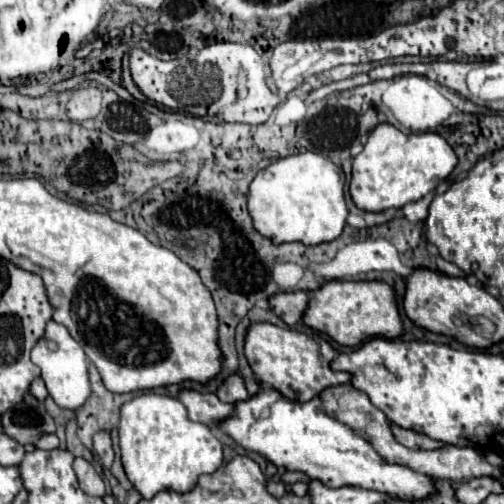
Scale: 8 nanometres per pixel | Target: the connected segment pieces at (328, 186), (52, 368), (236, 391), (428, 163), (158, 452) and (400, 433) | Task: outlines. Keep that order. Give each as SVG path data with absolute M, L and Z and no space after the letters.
M314 152L280 158L260 170L252 180L248 210L254 228L274 244L302 242L306 246L318 246L332 242L342 234L348 216L344 176L334 162Z
M50 320L46 324L44 336L32 348L32 362L42 370L42 378L46 382L46 388L60 408L76 410L88 400L88 396L90 396L88 358L86 358L82 346L70 336L70 332L62 324L58 324L54 320Z
M232 374L226 378L226 382L216 390L216 396L222 400L222 402L228 402L228 404L234 404L238 400L246 400L248 398L248 392L244 388L244 380L240 374Z
M380 124L370 132L364 150L354 158L350 196L364 212L402 208L408 202L416 202L436 190L436 186L450 176L456 164L458 158L454 150L440 134L404 134L392 124Z
M154 392L140 394L120 408L120 450L126 476L142 498L154 498L162 490L188 492L200 474L210 474L222 466L222 444L212 430L188 420L178 398Z
M392 426L394 436L398 438L398 442L402 442L408 448L422 448L422 450L436 450L446 446L444 442L436 442L434 438L428 438L426 434L418 434L414 430L404 430L400 426Z

